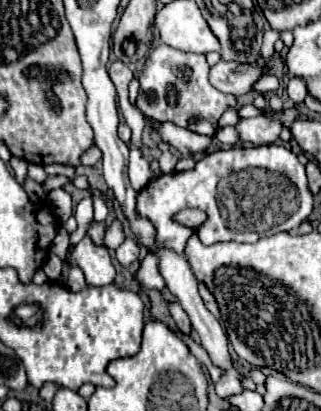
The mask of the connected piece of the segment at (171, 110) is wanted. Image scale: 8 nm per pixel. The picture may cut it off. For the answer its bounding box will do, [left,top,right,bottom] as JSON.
[136,43,236,137]

